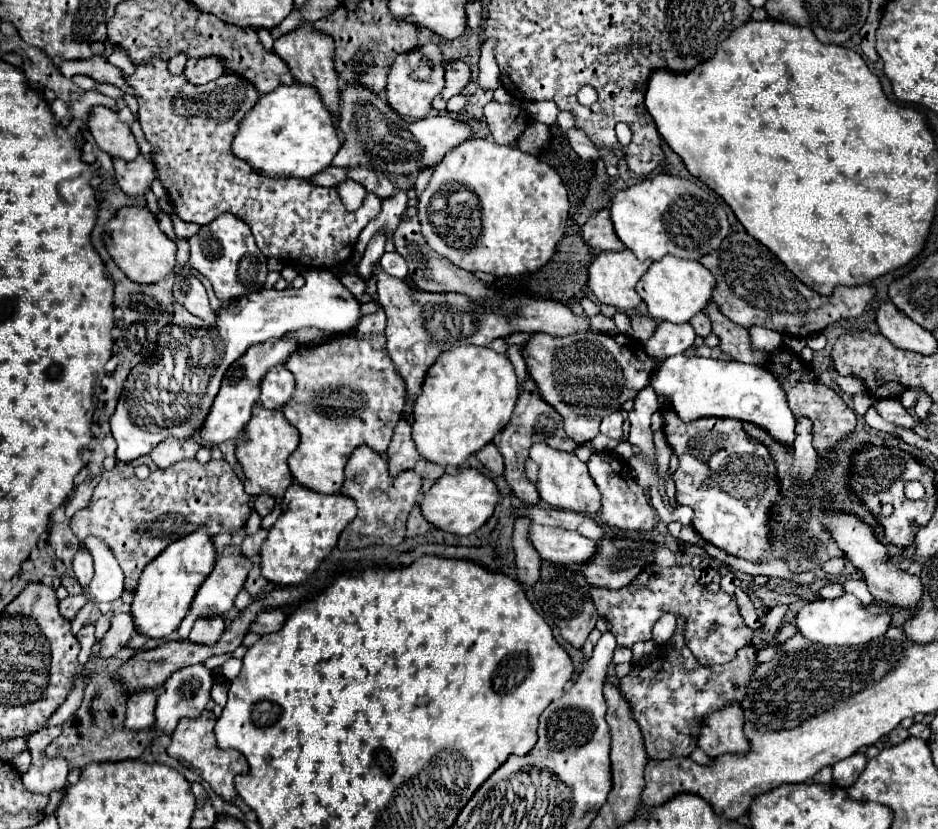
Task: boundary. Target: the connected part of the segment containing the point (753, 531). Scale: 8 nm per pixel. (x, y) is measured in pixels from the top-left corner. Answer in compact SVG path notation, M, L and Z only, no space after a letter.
M665 404L661 408L663 414L663 432L667 436L669 446L679 456L679 466L673 474L675 488L677 488L677 502L687 504L693 508L693 528L697 534L711 542L713 546L725 550L727 554L733 554L737 558L749 560L749 562L763 562L773 554L771 548L771 534L781 526L779 522L771 520L771 506L777 504L781 496L781 482L775 472L769 470L769 464L773 462L771 452L765 444L753 440L745 434L741 420L733 418L699 418L693 422L683 422L677 412L673 412L671 404Z

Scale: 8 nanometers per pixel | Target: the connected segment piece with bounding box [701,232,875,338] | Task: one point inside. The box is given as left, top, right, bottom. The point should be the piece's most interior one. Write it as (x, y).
(753, 288)

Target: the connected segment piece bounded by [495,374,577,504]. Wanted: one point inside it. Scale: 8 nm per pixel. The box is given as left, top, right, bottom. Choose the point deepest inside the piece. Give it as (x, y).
(533, 421)

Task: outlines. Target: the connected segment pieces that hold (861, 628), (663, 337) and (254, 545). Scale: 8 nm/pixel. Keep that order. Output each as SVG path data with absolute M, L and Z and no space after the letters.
M843 594L841 598L833 600L813 600L807 602L795 618L795 624L799 632L809 640L817 642L823 646L857 646L857 644L867 644L869 640L883 636L889 628L891 616L885 614L875 614L867 606L861 606L861 600L855 598L853 594Z
M661 322L657 326L657 332L651 336L651 340L645 344L645 352L651 358L663 360L665 356L681 354L685 348L693 346L697 334L691 324L669 324Z
M259 530L255 536L247 536L241 544L241 554L245 558L255 558L259 554L259 546L265 542L265 530Z

